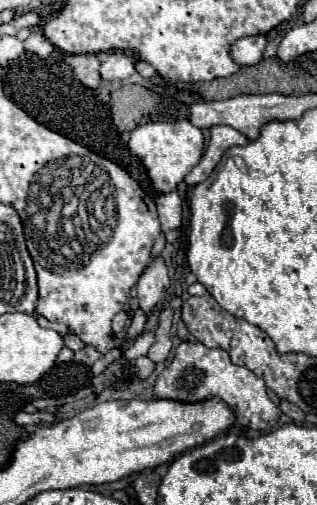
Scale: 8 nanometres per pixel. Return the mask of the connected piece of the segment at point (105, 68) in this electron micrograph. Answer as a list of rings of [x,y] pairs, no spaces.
[[[115,51],[107,57],[105,63],[101,63],[101,77],[107,81],[119,81],[127,79],[135,73],[135,61],[123,51]]]

